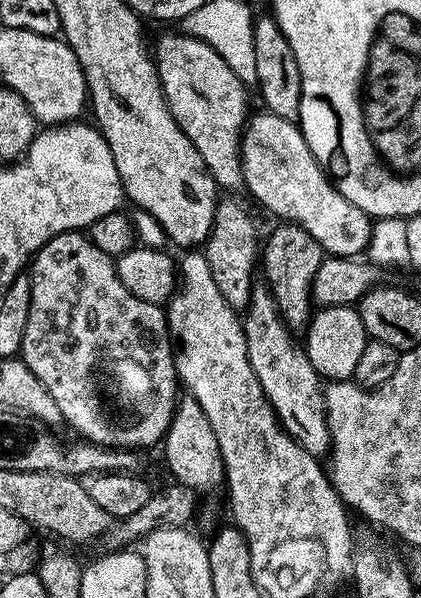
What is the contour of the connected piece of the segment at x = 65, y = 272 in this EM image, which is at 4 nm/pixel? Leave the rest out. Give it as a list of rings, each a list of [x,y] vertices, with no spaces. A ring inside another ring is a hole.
[[[80,230],[63,232],[50,242],[46,242],[46,246],[42,246],[30,261],[30,279],[32,281],[30,319],[26,321],[26,334],[22,334],[20,356],[26,362],[26,366],[30,366],[34,378],[38,378],[38,382],[42,382],[42,386],[46,386],[46,390],[50,390],[50,398],[54,398],[58,410],[62,410],[64,424],[72,427],[80,435],[77,437],[83,438],[89,444],[100,444],[103,448],[141,450],[140,448],[148,448],[151,444],[159,445],[168,433],[172,416],[176,413],[178,399],[176,356],[173,341],[170,339],[165,309],[159,304],[142,302],[142,298],[134,298],[134,294],[130,294],[130,290],[126,290],[126,286],[122,286],[122,278],[118,278],[115,259],[102,254],[102,250],[98,250],[98,246],[94,246],[94,242]]]

